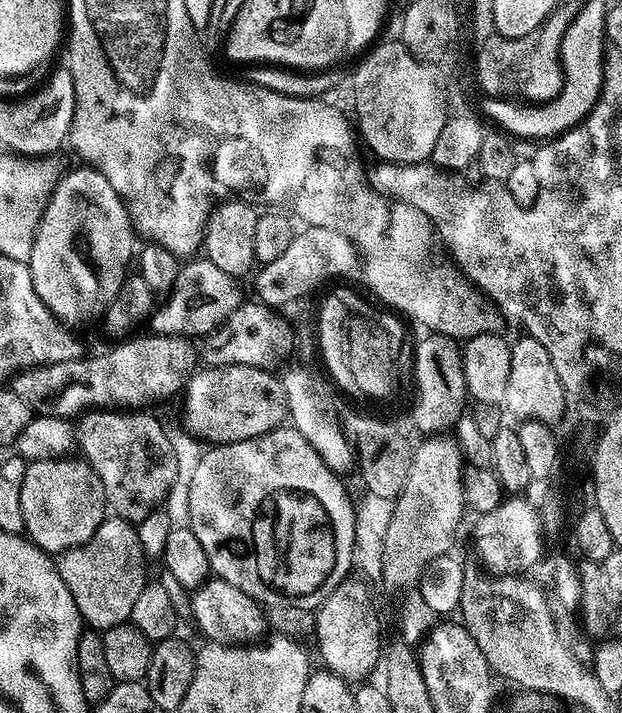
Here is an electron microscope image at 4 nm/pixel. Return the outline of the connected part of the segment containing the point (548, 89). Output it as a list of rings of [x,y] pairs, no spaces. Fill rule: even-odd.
[[[581,3],[558,6],[542,22],[542,26],[530,30],[530,34],[526,34],[522,38],[506,40],[503,36],[498,35],[488,43],[487,48],[484,48],[483,56],[480,57],[480,70],[494,68],[494,64],[498,64],[504,58],[504,64],[512,64],[512,68],[516,68],[516,76],[518,76],[520,86],[532,84],[530,82],[532,74],[536,76],[536,90],[528,92],[525,97],[529,105],[541,106],[553,100],[564,89],[564,66],[560,51],[566,30],[574,22],[576,15],[579,14],[580,6]]]

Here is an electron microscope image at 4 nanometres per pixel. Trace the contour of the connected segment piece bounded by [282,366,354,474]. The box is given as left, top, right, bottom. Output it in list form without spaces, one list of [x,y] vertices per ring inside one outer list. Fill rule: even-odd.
[[[295,367],[282,372],[291,427],[309,442],[313,451],[320,455],[328,468],[337,474],[344,474],[348,467],[353,467],[354,453],[352,445],[344,436],[342,412],[341,409],[336,409],[336,400],[332,397],[333,385],[319,371],[311,372],[311,367]]]

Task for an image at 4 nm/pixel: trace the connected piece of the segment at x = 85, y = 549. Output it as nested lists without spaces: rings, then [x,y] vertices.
[[[112,514],[103,521],[90,542],[59,553],[56,569],[62,574],[62,582],[66,582],[66,590],[74,594],[74,606],[78,606],[89,629],[113,628],[132,619],[134,602],[138,602],[146,583],[146,557],[136,530],[133,521]]]

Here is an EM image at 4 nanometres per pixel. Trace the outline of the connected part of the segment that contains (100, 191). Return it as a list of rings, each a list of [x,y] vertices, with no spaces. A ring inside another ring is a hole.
[[[79,166],[73,172],[68,172],[59,177],[56,181],[56,189],[52,191],[52,197],[48,199],[48,205],[46,210],[42,214],[42,218],[38,222],[38,230],[34,234],[34,250],[30,250],[30,258],[26,261],[30,274],[32,275],[32,281],[36,287],[36,293],[42,298],[42,302],[51,312],[56,315],[61,322],[68,326],[77,326],[76,324],[84,324],[87,320],[103,317],[104,313],[108,311],[110,302],[114,302],[114,298],[122,290],[124,281],[129,275],[130,269],[128,269],[128,263],[133,263],[134,257],[138,252],[138,243],[136,244],[136,236],[138,237],[137,229],[134,227],[132,218],[128,214],[128,205],[120,197],[119,192],[116,192],[115,186],[113,186],[108,179],[106,173],[100,171],[93,166]]]

